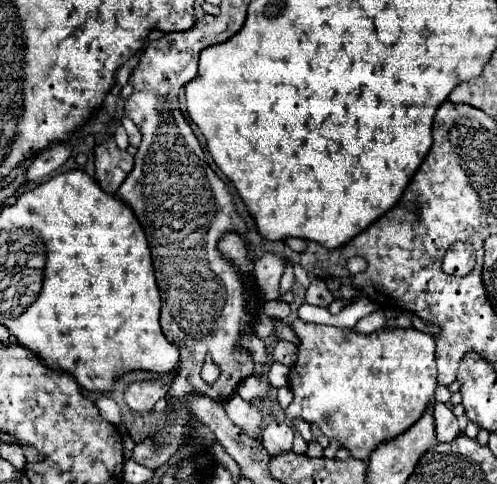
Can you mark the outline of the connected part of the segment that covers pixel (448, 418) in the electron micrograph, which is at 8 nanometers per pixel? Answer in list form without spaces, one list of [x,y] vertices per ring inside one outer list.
[[[434,403],[434,419],[436,419],[436,435],[440,443],[450,443],[460,437],[458,419],[454,417],[452,409],[444,403]]]

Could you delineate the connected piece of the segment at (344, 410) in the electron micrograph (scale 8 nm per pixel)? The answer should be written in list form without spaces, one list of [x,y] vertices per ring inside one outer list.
[[[294,321],[292,329],[302,343],[298,347],[298,361],[290,371],[294,399],[284,411],[286,419],[316,423],[326,437],[336,439],[354,459],[366,461],[376,447],[402,435],[424,415],[426,405],[434,399],[438,387],[434,361],[436,343],[428,333],[416,329],[380,329],[372,335],[360,335],[356,331],[304,321]]]

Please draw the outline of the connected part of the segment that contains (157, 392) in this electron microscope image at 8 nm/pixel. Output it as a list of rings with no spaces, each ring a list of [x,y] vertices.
[[[162,379],[156,381],[134,381],[124,397],[132,411],[152,411],[158,399],[162,399],[168,393],[168,385]]]

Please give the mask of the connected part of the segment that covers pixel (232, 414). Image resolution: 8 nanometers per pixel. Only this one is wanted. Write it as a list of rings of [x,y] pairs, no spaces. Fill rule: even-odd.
[[[232,395],[230,399],[224,401],[224,409],[226,409],[228,419],[234,425],[240,425],[240,429],[248,431],[248,435],[252,435],[252,437],[258,435],[260,423],[262,423],[262,413],[260,413],[258,405],[246,403],[238,395]]]

